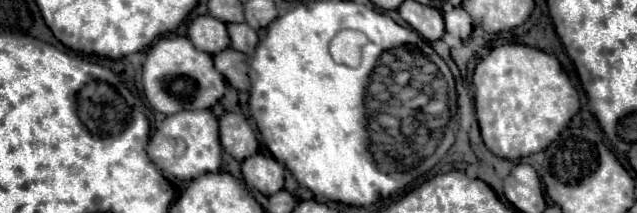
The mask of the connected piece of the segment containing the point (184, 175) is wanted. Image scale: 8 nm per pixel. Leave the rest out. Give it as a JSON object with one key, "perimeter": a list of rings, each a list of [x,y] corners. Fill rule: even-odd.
{"perimeter":[[[181,111],[165,117],[161,127],[155,131],[147,145],[151,161],[165,173],[175,175],[177,179],[195,179],[201,173],[215,173],[221,167],[221,143],[217,131],[217,117],[211,111]]]}

